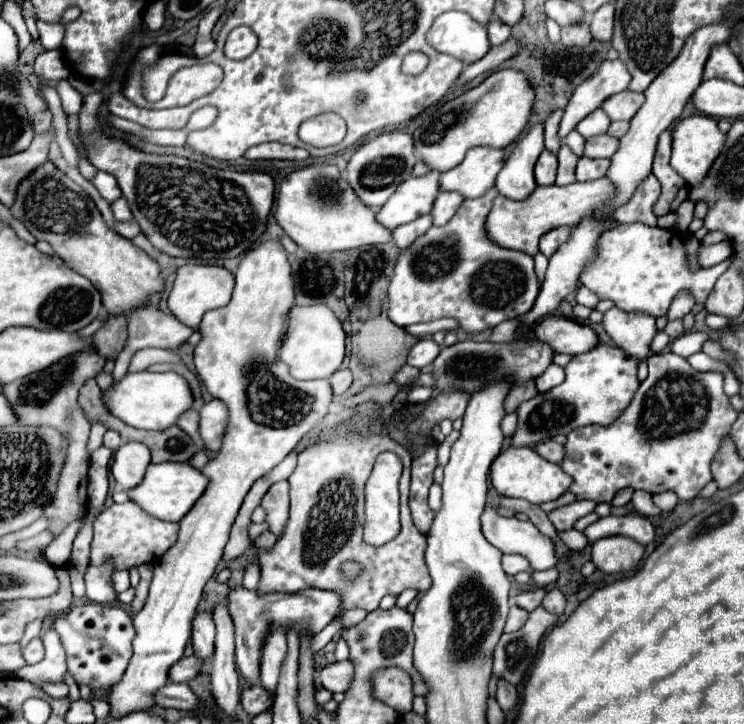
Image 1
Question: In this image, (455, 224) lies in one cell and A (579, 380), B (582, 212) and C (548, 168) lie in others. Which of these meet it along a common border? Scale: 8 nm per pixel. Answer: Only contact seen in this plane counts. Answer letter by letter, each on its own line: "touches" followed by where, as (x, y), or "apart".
A: apart
B: touches (494, 242)
C: apart

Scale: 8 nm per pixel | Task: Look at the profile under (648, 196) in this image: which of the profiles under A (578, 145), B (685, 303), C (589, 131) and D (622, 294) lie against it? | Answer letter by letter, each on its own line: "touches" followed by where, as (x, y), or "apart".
A: apart
B: apart
C: apart
D: touches (636, 222)

